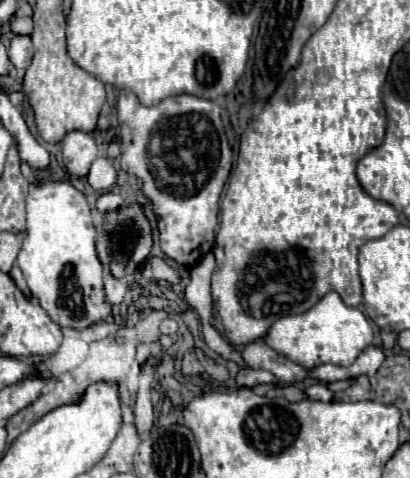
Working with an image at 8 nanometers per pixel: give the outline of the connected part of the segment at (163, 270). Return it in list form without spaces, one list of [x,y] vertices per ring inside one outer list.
[[[149,256],[141,268],[141,274],[147,278],[147,280],[167,280],[171,284],[179,282],[179,276],[177,272],[171,270],[171,266],[167,266],[167,262],[163,258],[157,258],[157,256]]]

